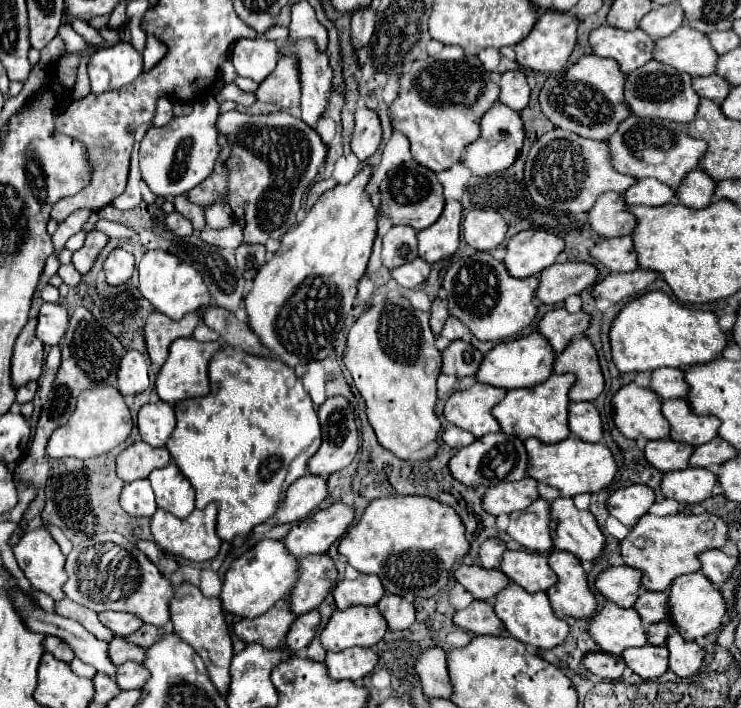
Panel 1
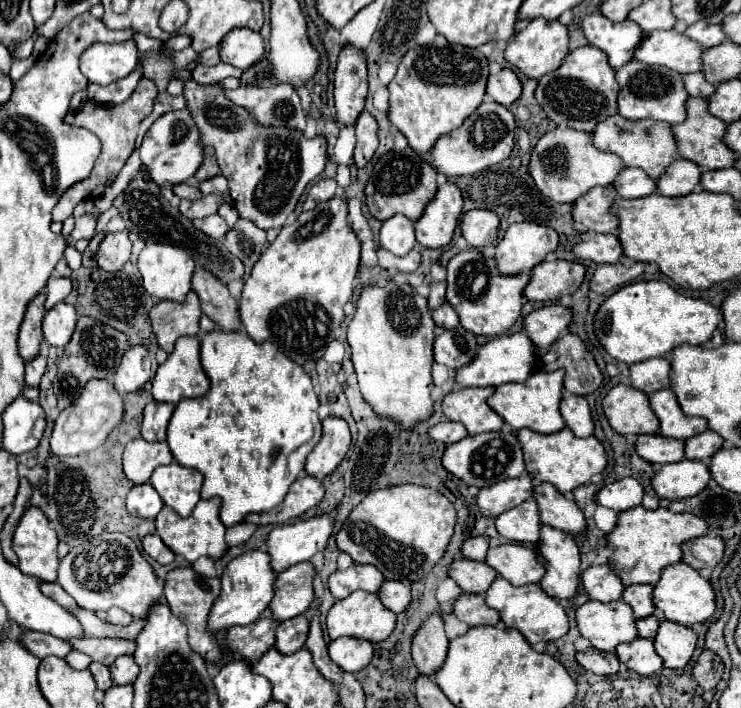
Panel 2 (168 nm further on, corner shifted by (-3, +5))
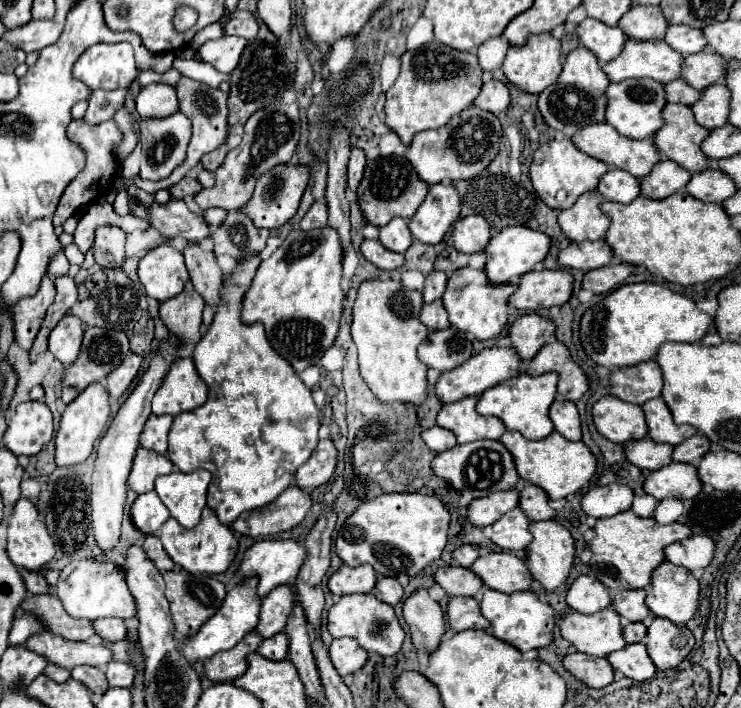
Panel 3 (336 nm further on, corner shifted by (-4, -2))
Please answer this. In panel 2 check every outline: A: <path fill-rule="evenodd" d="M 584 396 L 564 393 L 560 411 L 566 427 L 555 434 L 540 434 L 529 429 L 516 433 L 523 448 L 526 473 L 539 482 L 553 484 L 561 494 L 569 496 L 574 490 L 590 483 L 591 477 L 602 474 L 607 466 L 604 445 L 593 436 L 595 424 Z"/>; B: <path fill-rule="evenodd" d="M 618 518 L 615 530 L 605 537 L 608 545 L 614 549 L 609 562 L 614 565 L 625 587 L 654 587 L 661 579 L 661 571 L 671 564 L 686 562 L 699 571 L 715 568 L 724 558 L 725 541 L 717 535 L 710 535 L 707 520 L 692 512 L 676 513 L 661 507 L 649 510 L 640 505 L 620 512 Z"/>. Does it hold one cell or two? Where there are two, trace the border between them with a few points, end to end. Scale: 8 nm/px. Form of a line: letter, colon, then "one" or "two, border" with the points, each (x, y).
A: two, border (565, 427), (568, 427), (579, 437), (592, 436)
B: two, border (709, 535), (688, 539), (682, 545), (682, 561)

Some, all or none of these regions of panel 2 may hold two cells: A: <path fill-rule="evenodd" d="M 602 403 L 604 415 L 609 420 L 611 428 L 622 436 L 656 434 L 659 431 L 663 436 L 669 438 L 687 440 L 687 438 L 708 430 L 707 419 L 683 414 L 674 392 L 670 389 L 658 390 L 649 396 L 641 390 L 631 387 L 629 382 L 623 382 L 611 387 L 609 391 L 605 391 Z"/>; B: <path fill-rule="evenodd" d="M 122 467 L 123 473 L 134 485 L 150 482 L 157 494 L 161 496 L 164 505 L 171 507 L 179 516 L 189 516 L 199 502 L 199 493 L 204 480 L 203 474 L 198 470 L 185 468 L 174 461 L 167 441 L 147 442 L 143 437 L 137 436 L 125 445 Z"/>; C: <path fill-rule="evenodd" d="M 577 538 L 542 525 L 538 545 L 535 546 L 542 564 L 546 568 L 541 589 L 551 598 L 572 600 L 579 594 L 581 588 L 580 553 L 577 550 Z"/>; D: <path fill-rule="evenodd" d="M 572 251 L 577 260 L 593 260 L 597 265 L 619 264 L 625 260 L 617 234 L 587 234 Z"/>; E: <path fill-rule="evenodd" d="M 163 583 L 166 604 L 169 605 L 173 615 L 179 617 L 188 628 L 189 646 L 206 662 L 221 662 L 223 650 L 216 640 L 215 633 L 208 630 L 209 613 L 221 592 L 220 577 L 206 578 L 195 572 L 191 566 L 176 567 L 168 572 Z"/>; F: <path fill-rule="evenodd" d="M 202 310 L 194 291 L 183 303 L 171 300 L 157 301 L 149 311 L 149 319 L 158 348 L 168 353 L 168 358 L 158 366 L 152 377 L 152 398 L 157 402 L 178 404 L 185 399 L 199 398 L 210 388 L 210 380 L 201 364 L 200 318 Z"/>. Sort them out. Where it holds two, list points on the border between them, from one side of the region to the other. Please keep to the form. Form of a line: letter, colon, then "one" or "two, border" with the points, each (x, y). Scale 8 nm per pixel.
A: two, border (649, 396), (650, 407), (659, 423), (658, 430)
B: two, border (174, 461), (159, 465), (150, 475), (150, 481)
C: one
D: one
E: one
F: two, border (198, 336), (182, 335), (168, 353)

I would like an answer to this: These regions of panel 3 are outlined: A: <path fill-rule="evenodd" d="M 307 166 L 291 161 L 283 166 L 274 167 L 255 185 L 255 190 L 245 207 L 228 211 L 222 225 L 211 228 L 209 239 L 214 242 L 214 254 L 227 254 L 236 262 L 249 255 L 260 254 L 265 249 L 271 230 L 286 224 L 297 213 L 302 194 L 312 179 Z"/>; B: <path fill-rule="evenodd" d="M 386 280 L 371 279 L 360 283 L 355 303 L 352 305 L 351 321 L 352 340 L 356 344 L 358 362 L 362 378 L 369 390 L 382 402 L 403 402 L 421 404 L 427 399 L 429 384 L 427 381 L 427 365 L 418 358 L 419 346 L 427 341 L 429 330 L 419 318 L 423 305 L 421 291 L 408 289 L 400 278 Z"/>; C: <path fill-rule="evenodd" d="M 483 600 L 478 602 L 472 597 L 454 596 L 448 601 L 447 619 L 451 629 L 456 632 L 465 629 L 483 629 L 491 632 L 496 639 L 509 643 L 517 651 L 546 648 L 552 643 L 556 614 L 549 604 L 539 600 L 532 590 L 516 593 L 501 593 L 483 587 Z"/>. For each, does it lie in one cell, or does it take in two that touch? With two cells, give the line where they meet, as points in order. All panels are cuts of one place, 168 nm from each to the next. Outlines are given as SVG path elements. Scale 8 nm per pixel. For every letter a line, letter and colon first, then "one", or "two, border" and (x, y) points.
A: two, border (240, 210), (258, 227), (270, 230)
B: one
C: two, border (479, 602), (480, 613), (489, 622), (490, 630)

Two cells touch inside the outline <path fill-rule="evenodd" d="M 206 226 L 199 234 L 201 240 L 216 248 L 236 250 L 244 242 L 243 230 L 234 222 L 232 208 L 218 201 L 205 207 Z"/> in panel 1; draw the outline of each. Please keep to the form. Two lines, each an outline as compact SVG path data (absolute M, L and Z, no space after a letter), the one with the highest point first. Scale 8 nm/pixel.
M218 201L205 207L206 226L212 229L229 227L234 223L233 211L227 202Z
M236 222L221 229L212 229L205 226L204 229L200 230L199 234L202 241L215 245L216 248L236 250L244 242L243 230Z

